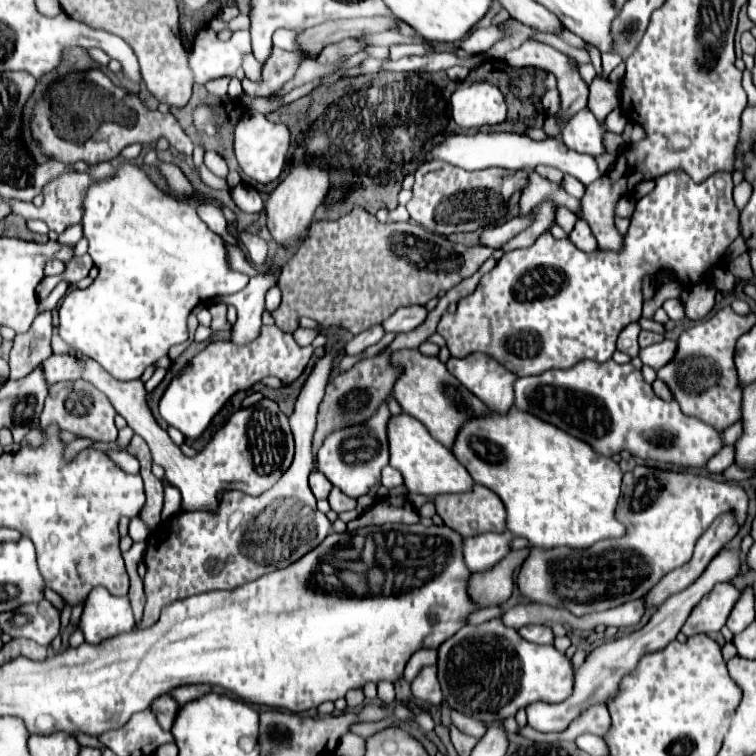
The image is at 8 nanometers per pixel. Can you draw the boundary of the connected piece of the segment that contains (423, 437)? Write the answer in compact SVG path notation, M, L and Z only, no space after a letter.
M400 413L392 415L388 421L388 447L390 447L390 465L398 469L404 477L404 485L410 493L420 493L426 497L434 497L440 493L466 493L472 489L474 481L468 471L456 461L454 453L446 449L442 443L432 439L422 423L414 417Z

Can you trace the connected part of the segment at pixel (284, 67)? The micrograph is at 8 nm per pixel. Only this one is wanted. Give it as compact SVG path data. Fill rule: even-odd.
M272 47L270 57L262 65L260 81L250 81L248 77L242 79L241 100L246 106L246 111L250 111L250 102L253 97L268 96L278 91L284 83L288 83L306 59L310 57L302 51L282 51L278 47Z

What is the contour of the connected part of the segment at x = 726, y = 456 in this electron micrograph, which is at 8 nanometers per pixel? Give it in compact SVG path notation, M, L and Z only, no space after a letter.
M722 447L714 457L708 459L706 471L708 473L722 473L726 467L732 465L732 455L734 455L734 447Z

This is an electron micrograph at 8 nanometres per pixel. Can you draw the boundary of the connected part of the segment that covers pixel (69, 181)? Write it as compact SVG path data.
M70 171L58 175L42 187L44 203L38 209L38 219L46 221L48 229L62 233L68 225L82 221L82 197L94 179L86 173Z

